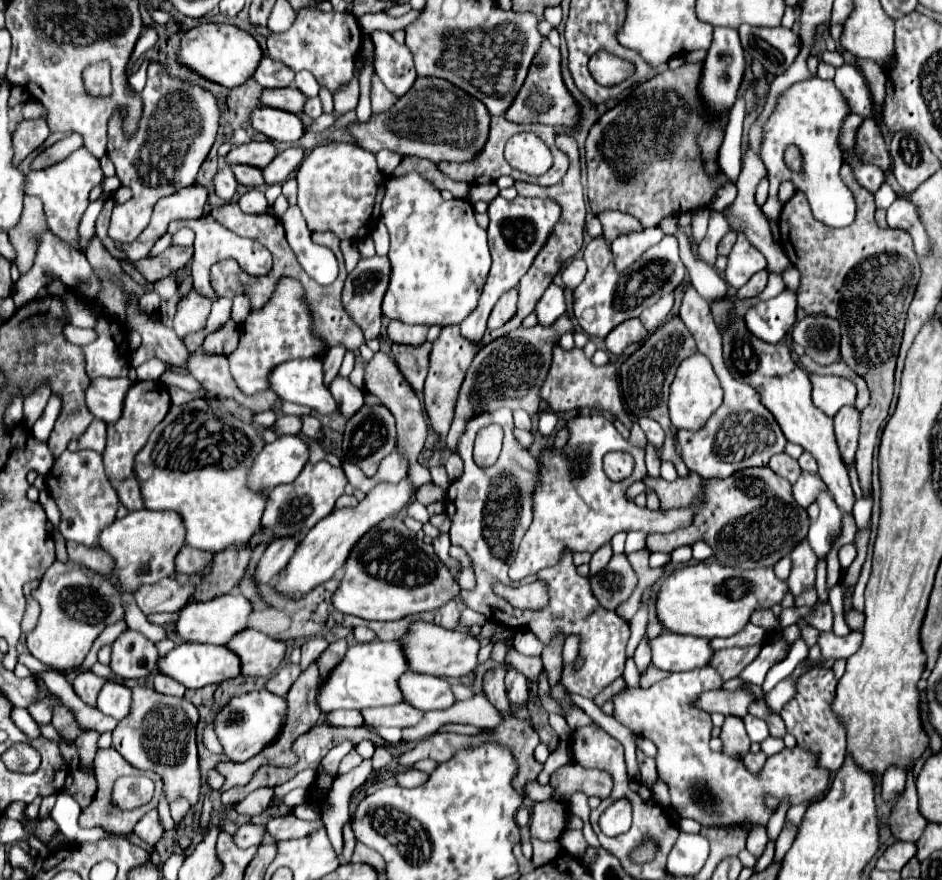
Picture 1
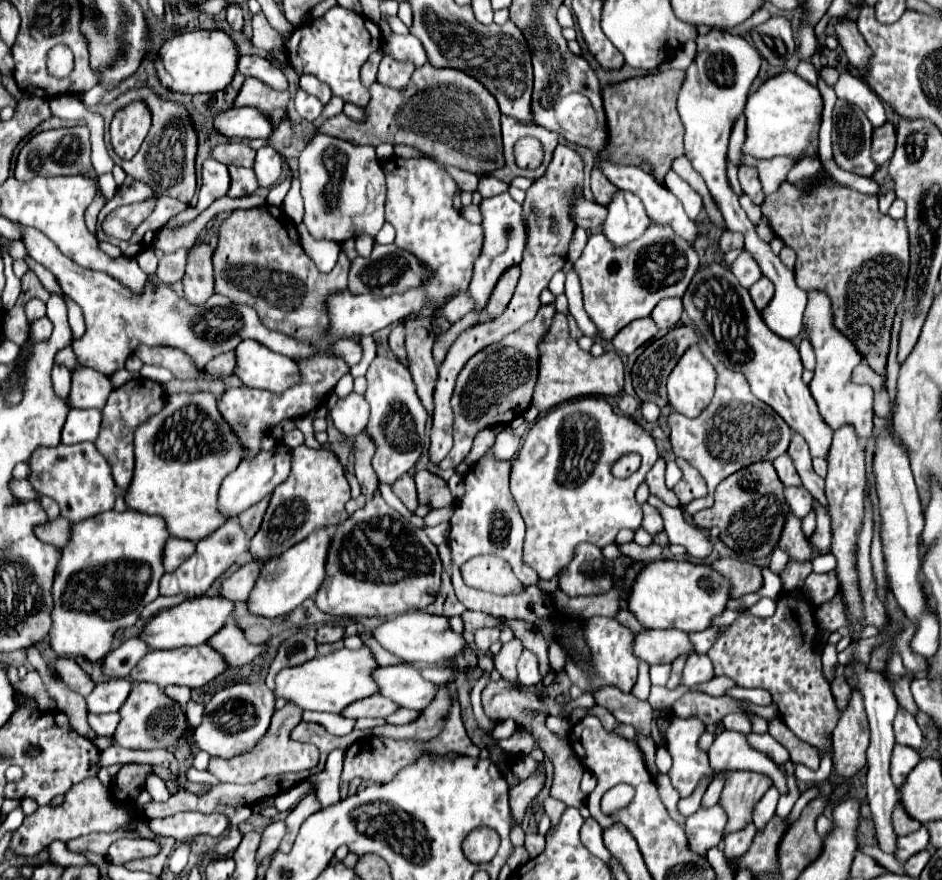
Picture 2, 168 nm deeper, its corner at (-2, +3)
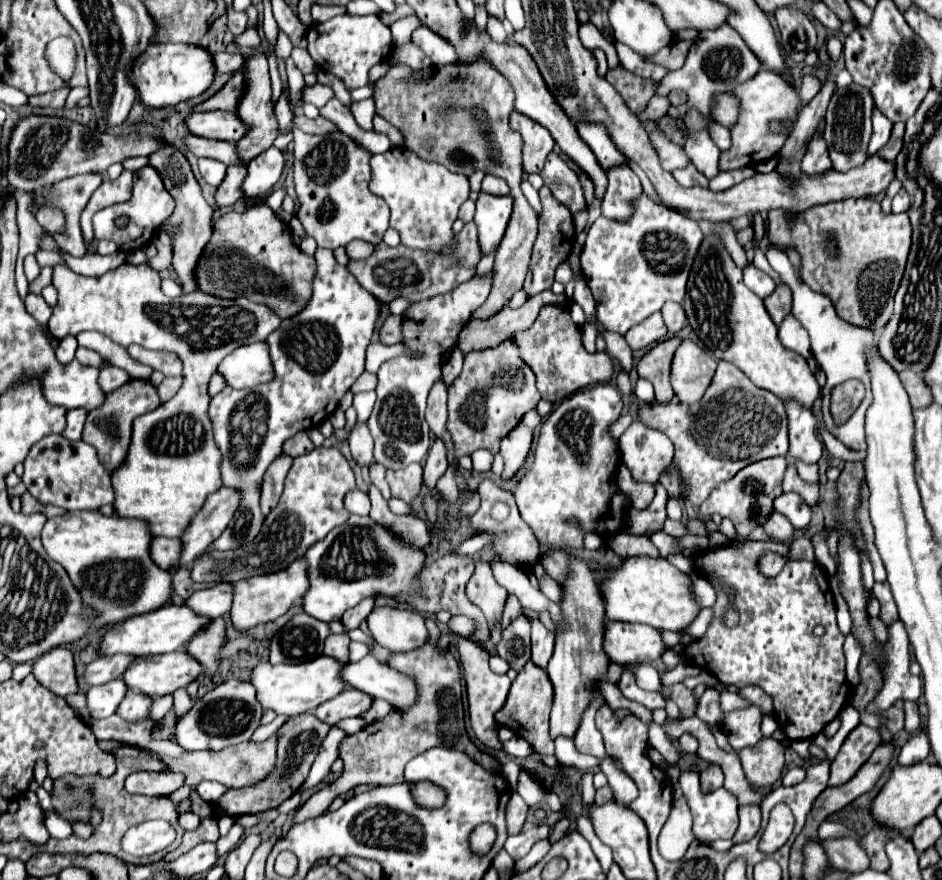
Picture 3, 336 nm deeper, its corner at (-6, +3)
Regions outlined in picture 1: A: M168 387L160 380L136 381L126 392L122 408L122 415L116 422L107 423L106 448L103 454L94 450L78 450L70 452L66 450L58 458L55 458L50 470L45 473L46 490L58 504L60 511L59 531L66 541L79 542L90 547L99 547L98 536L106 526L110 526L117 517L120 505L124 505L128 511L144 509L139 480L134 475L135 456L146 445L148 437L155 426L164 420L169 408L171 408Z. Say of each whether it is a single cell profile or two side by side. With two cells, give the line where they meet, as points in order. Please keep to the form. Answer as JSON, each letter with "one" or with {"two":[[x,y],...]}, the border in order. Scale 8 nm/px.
{"A":{"two":[[102,454],[104,473],[121,504]]}}

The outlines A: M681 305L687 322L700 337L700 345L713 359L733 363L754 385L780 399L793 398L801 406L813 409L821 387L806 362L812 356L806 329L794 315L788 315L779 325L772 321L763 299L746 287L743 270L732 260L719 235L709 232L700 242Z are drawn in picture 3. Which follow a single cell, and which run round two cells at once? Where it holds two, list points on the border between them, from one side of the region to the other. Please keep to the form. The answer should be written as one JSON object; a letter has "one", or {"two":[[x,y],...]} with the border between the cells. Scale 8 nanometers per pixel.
{"A":{"two":[[778,325],[777,335],[779,340],[788,349],[797,352],[806,360]]}}

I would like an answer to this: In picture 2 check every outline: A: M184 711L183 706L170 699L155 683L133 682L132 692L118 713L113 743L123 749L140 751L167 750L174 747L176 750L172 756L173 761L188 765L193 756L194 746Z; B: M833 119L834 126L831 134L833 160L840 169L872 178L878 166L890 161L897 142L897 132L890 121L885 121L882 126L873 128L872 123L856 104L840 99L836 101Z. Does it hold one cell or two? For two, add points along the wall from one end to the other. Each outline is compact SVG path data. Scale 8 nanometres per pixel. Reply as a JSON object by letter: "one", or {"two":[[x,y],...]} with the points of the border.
{"A":"one","B":{"two":[[873,128],[870,138],[870,155],[871,159],[878,165]]}}

